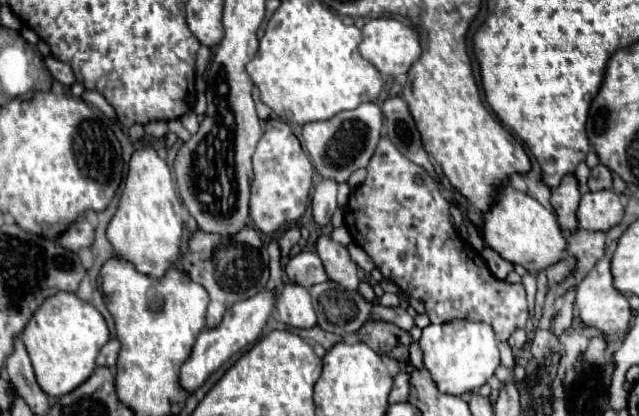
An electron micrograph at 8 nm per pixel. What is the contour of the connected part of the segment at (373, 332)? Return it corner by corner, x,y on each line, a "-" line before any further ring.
369,322
357,334
359,334
359,338
365,344
369,344
377,352
385,354
389,360
397,360
399,362
399,358
409,358
411,336
409,336
409,332
397,328
395,324

